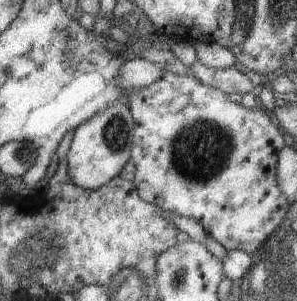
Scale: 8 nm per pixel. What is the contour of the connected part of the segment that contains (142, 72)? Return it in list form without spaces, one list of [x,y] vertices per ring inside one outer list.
[[[141,56],[131,57],[123,65],[121,73],[123,78],[119,80],[120,87],[133,92],[133,90],[151,86],[151,83],[155,82],[165,71],[164,68],[165,66],[151,63]]]

